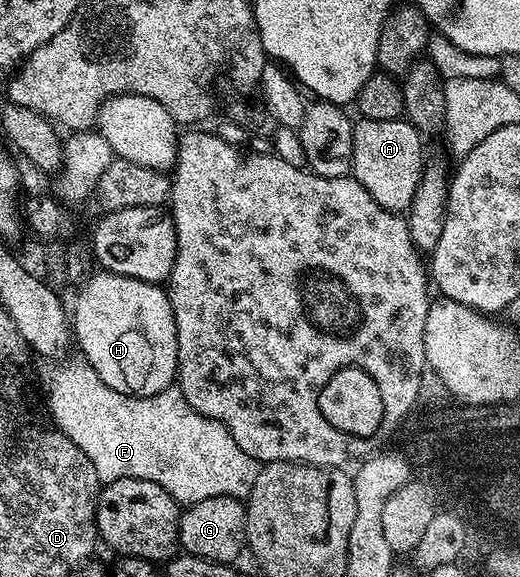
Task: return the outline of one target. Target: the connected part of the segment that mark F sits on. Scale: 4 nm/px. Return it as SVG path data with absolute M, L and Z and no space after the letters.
M84 359L76 360L62 360L57 363L62 363L62 365L54 367L53 374L49 377L49 413L53 416L52 424L60 429L63 435L67 435L67 439L71 439L71 443L75 443L75 447L79 447L79 451L83 451L83 455L87 455L87 459L91 459L91 467L95 467L98 482L108 483L124 477L147 479L151 483L159 483L159 487L163 487L163 491L167 491L185 507L199 503L203 499L215 499L216 497L248 498L251 487L255 487L255 479L259 468L258 461L251 455L247 455L247 451L243 451L243 447L239 447L239 443L235 443L231 431L227 431L227 427L221 421L216 421L199 411L195 411L195 407L191 407L191 403L187 403L187 399L181 393L180 388L170 387L150 397L132 397L107 387L107 383L103 383L103 379L99 379L99 375L89 366L88 361Z

